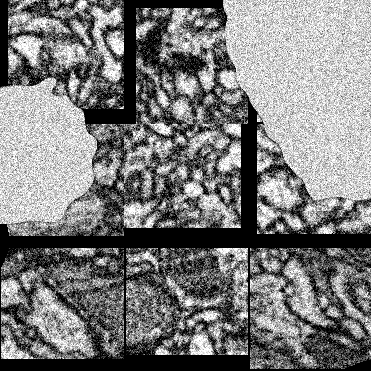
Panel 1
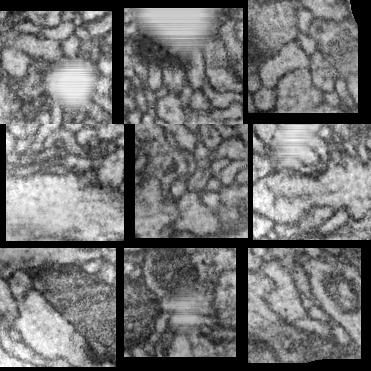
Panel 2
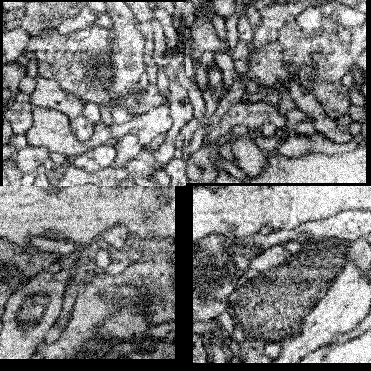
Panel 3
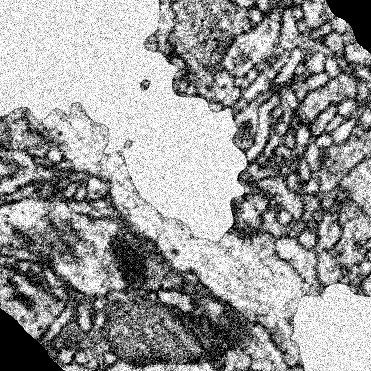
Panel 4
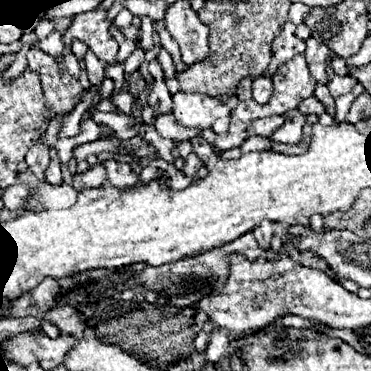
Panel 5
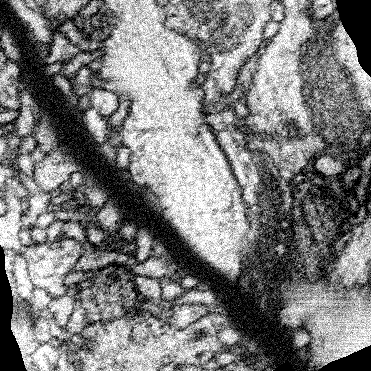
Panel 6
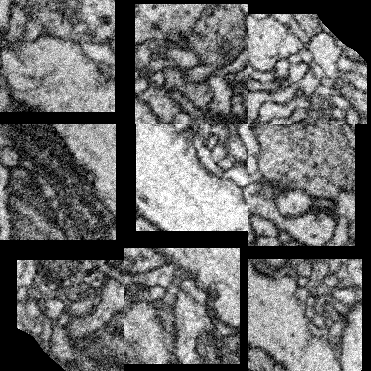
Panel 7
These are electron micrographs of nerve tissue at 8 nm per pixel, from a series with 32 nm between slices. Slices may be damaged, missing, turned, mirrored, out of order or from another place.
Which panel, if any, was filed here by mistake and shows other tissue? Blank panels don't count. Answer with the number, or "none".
none

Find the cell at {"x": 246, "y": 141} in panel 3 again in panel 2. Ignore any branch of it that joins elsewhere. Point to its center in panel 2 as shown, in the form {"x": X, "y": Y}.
{"x": 111, "y": 172}

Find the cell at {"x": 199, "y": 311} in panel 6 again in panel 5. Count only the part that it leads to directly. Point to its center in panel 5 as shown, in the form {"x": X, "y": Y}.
{"x": 38, "y": 160}

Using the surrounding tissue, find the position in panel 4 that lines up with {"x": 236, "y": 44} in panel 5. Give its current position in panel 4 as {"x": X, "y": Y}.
{"x": 204, "y": 36}

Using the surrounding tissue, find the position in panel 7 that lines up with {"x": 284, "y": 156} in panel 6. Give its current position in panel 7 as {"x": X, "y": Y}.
{"x": 123, "y": 293}

